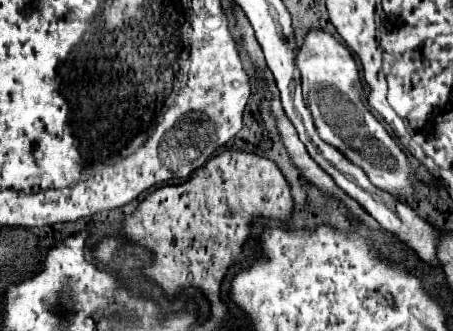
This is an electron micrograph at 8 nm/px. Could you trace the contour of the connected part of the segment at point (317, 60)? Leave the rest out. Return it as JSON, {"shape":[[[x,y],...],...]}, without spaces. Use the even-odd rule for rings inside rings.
{"shape":[[[311,28],[307,30],[303,46],[297,50],[295,66],[301,74],[303,100],[311,110],[321,140],[335,146],[347,160],[359,166],[377,188],[397,198],[413,196],[415,190],[409,182],[409,176],[413,174],[411,164],[405,152],[383,128],[383,124],[365,106],[359,70],[351,52],[343,44],[339,44],[329,32],[321,28]],[[377,144],[379,150],[373,150],[377,148]]]}

